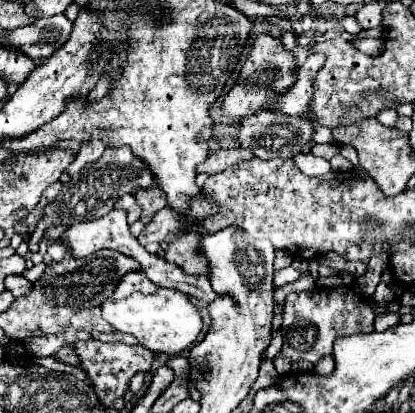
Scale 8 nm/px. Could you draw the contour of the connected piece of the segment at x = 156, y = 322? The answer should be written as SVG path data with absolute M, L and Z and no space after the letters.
M142 271L124 275L120 279L114 295L102 305L102 317L114 329L122 333L132 333L146 349L168 355L178 355L190 349L190 345L196 343L202 331L200 309L188 299L188 295L150 283L150 279L142 275Z

